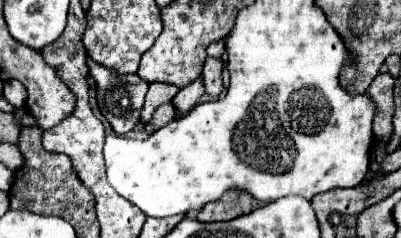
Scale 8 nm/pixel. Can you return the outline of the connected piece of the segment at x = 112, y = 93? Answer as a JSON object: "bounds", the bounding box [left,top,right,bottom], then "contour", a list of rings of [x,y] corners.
{"bounds":[88,58,148,134],"contour":[[[88,58],[90,76],[96,78],[96,100],[104,118],[112,124],[116,134],[128,134],[140,124],[140,110],[148,92],[148,82],[138,74],[116,76],[108,68],[100,68]]]}

